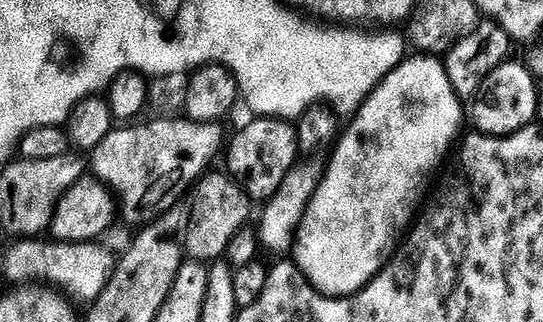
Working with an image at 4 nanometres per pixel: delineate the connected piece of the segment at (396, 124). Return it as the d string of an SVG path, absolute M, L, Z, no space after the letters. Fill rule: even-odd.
M436 56L412 57L401 62L399 67L393 70L392 73L372 91L368 101L364 103L359 113L351 119L351 122L353 121L352 127L345 132L344 139L337 144L336 152L331 155L330 165L327 167L327 174L324 177L324 182L318 188L316 195L309 204L308 210L295 235L294 253L296 252L296 255L294 255L294 261L297 268L304 273L307 285L311 287L313 291L318 290L324 294L329 294L330 297L334 298L333 300L343 300L349 296L359 295L360 291L384 269L386 263L393 257L394 251L398 246L398 238L396 242L396 229L398 229L399 226L406 225L408 217L419 208L420 197L424 194L424 185L427 184L428 177L443 164L444 157L448 154L448 149L450 149L452 145L454 145L453 147L457 145L458 139L461 137L460 125L466 122L465 103L454 92L454 88L448 79L448 74L444 70L443 61ZM360 146L368 146L368 198L344 198L344 182L348 182L348 170L340 170L340 162L360 162Z

